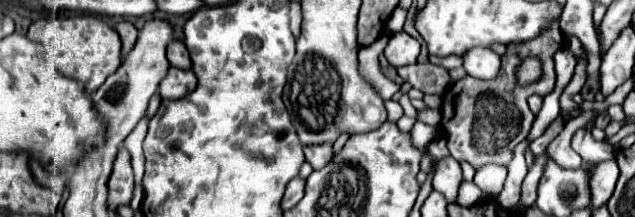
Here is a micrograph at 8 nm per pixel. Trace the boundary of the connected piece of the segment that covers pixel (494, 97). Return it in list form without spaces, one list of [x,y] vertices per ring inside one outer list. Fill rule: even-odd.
[[[552,22],[548,30],[542,30],[536,38],[526,42],[510,42],[506,46],[506,54],[502,56],[500,72],[494,80],[478,80],[466,76],[450,86],[444,94],[442,104],[442,130],[446,132],[450,154],[462,162],[470,162],[474,168],[484,164],[500,164],[508,166],[514,156],[514,146],[526,138],[532,128],[534,114],[528,108],[528,96],[538,92],[552,92],[556,86],[554,72],[554,54],[566,46],[566,36],[562,34],[558,22]],[[526,54],[538,54],[546,66],[546,74],[534,86],[514,86],[514,66],[518,66],[518,58]]]

